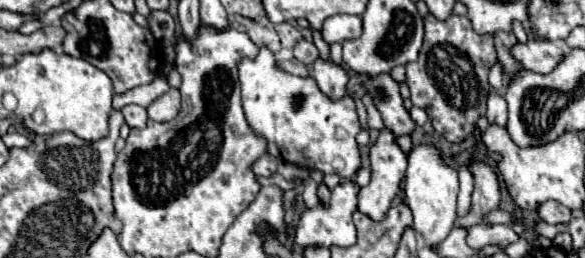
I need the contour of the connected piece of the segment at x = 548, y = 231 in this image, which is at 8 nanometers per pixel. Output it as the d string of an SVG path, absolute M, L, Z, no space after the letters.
M539 222L539 224L537 224L537 232L539 232L541 236L549 238L549 240L553 240L557 232L565 232L565 230L567 230L567 226L563 226L563 224L559 224L559 226L551 226L551 224L545 224L545 222Z

